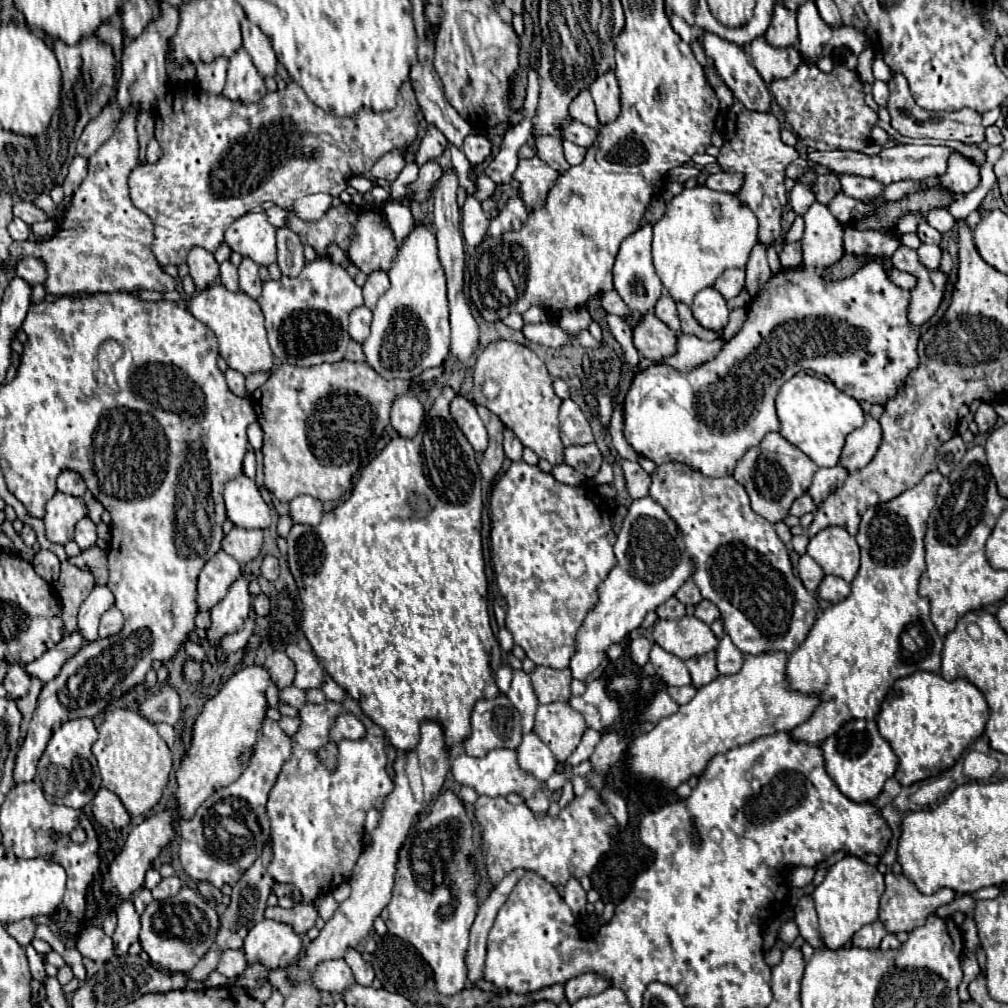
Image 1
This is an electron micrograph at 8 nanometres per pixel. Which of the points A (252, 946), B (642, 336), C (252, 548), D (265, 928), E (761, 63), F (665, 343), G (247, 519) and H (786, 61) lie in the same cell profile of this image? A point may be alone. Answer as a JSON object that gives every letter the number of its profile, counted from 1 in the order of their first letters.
{"A":1,"B":2,"C":3,"D":1,"E":4,"F":2,"G":5,"H":4}

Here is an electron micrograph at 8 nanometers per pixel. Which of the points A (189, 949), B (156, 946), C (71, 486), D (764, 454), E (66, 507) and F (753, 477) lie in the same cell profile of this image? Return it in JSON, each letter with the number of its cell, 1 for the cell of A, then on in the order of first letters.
{"A":1,"B":1,"C":2,"D":3,"E":4,"F":3}

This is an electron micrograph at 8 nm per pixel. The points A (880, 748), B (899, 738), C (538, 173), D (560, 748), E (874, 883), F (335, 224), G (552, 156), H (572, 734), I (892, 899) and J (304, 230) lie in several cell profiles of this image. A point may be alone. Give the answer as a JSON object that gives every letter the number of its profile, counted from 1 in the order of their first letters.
{"A":1,"B":2,"C":3,"D":4,"E":5,"F":6,"G":7,"H":4,"I":8,"J":6}

